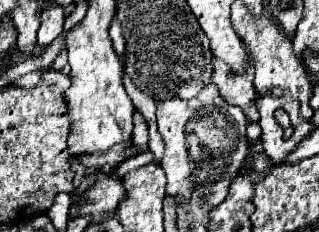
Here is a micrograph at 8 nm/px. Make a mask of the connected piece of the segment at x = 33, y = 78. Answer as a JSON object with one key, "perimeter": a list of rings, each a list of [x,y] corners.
{"perimeter":[[[36,71],[36,73],[28,73],[28,75],[20,77],[20,79],[16,79],[16,85],[18,85],[18,87],[32,89],[32,87],[36,87],[36,85],[40,83],[40,79],[42,79],[42,73],[40,73],[40,71]]]}

